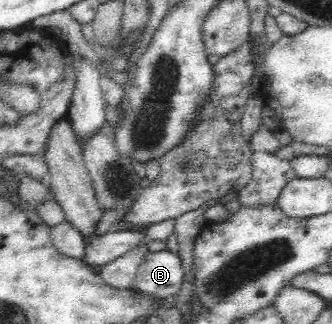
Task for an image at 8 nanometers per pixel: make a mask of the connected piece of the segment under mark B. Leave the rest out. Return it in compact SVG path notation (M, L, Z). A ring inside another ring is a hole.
M166 249L146 255L137 268L134 285L150 296L168 299L180 290L183 278L181 258Z

